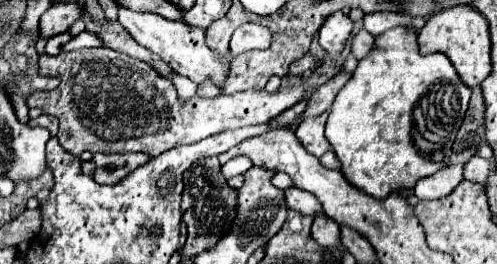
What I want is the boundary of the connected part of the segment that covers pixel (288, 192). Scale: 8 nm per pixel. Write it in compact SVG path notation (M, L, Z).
M287 187L283 189L285 195L285 203L289 203L289 209L301 211L303 215L317 215L321 213L321 203L307 191L301 191L297 187Z

